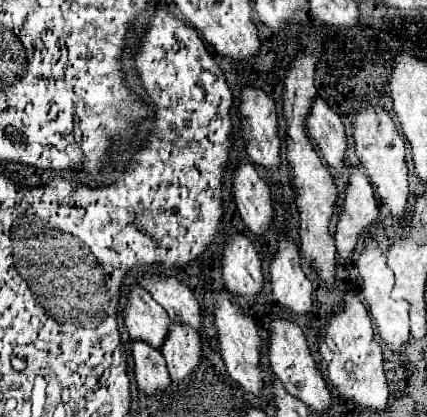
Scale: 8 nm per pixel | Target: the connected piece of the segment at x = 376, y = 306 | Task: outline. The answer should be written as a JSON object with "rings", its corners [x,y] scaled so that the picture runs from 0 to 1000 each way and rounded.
{"rings":[[[862,571],[862,576],[852,580],[852,604],[843,609],[838,643],[843,643],[843,662],[848,662],[852,715],[857,715],[857,724],[862,724],[871,767],[881,772],[885,801],[890,801],[890,811],[899,815],[899,825],[909,825],[913,839],[918,839],[927,854],[941,854],[946,839],[951,839],[951,830],[956,830],[956,815],[960,815],[960,758],[956,758],[960,729],[956,729],[956,724],[918,719],[923,657],[918,657],[918,647],[904,638],[904,614],[885,600],[885,585],[881,585],[871,571]]]}

